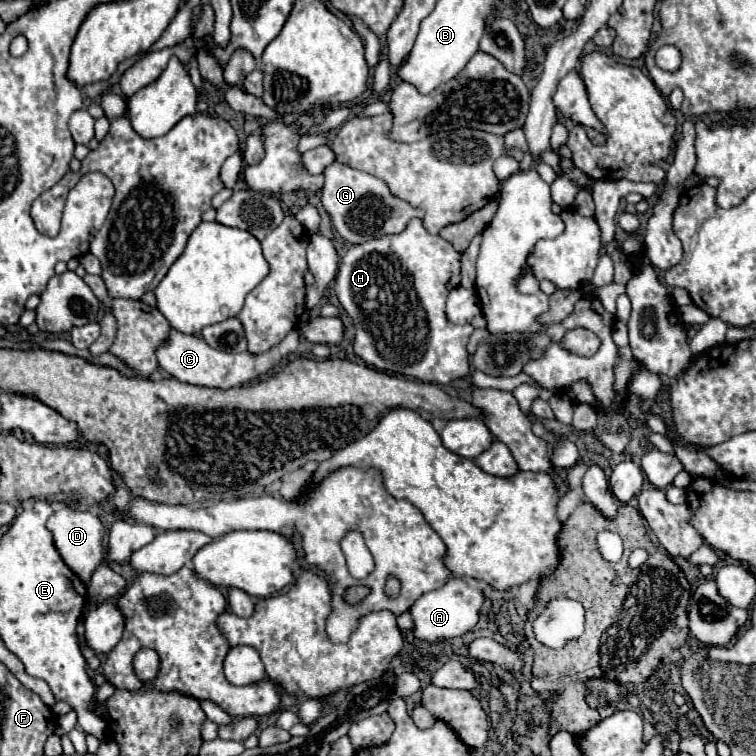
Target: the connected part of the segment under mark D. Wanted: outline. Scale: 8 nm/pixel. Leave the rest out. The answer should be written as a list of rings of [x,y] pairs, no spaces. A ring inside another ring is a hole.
[[[61,506],[47,520],[47,528],[53,534],[55,546],[61,554],[61,558],[65,560],[65,564],[81,578],[83,583],[88,584],[95,568],[103,560],[103,534],[105,534],[103,522],[95,514],[91,514],[89,510]]]

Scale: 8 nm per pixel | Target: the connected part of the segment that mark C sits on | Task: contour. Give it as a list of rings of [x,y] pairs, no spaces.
[[[293,328],[285,336],[285,340],[281,340],[281,344],[269,348],[269,352],[263,352],[263,354],[251,354],[251,352],[231,354],[231,352],[213,350],[203,338],[171,330],[167,342],[157,350],[157,360],[159,360],[159,366],[165,372],[169,372],[173,378],[177,378],[179,382],[187,382],[187,384],[195,384],[195,386],[207,386],[207,388],[229,390],[229,388],[237,388],[237,386],[249,384],[249,382],[257,380],[259,376],[267,374],[287,354],[291,354],[293,350],[297,350],[299,338],[301,338],[299,328]]]

